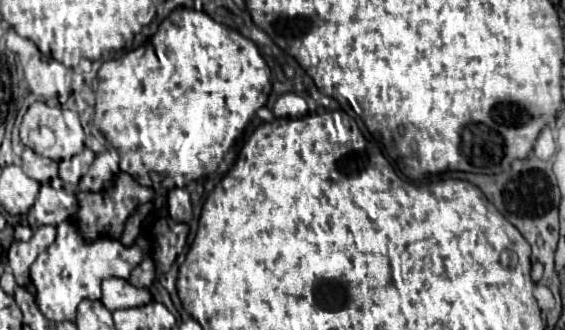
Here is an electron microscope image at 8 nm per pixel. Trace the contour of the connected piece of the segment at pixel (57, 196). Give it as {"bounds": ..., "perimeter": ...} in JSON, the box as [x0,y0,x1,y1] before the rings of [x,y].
{"bounds":[26,183,79,231],"perimeter":[[[46,183],[41,185],[38,201],[34,201],[26,217],[28,217],[32,231],[36,231],[42,225],[58,225],[64,219],[70,219],[78,208],[79,202],[74,193],[64,188],[52,189]]]}

